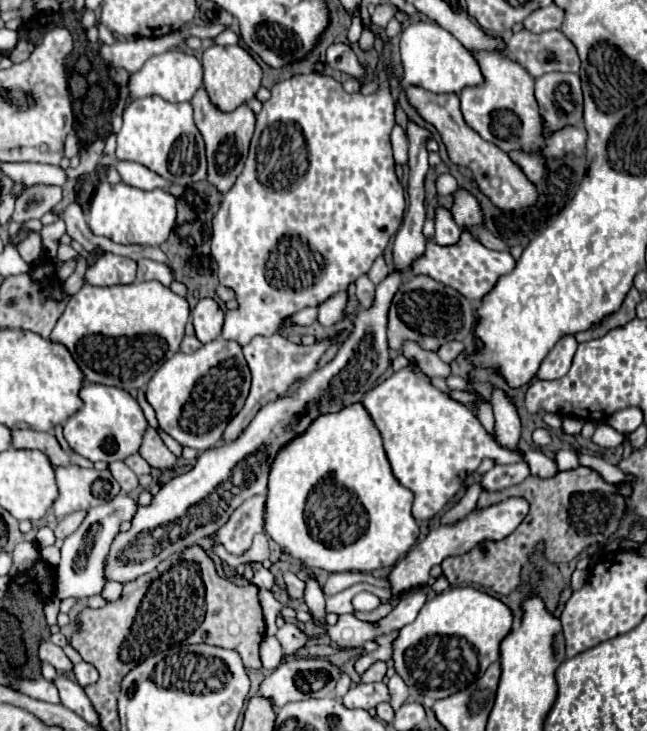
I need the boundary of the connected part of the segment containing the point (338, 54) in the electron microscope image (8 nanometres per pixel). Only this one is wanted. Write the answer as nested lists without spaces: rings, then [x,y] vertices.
[[[336,43],[332,47],[328,47],[326,51],[326,63],[342,73],[348,73],[356,79],[364,79],[368,75],[366,67],[356,59],[354,51],[350,49],[350,45],[342,45],[342,43]]]

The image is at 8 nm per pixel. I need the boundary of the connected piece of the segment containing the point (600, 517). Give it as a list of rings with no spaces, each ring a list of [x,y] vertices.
[[[578,467],[578,469],[572,469],[572,471],[560,471],[556,477],[550,477],[550,479],[528,475],[522,483],[518,483],[514,487],[508,487],[508,489],[502,489],[502,491],[482,491],[482,495],[478,499],[478,507],[488,507],[488,505],[498,503],[498,501],[502,501],[506,497],[512,497],[512,495],[524,497],[524,499],[530,501],[530,513],[528,513],[526,521],[510,537],[506,537],[506,539],[498,541],[498,543],[486,543],[484,551],[482,549],[474,549],[470,553],[462,555],[462,557],[446,559],[442,563],[442,569],[444,569],[444,577],[450,581],[452,587],[458,585],[458,583],[474,583],[474,585],[482,585],[486,589],[492,589],[494,593],[508,595],[508,593],[512,593],[518,587],[518,583],[520,583],[520,569],[528,561],[530,549],[538,541],[546,543],[544,555],[548,559],[552,559],[556,563],[570,561],[580,551],[584,551],[588,545],[606,541],[618,529],[618,523],[620,523],[622,511],[624,511],[624,497],[620,497],[616,493],[616,485],[606,483],[596,471],[592,471],[588,467]]]

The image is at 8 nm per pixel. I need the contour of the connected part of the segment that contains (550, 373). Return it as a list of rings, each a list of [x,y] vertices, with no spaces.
[[[572,335],[562,337],[556,347],[548,353],[548,357],[542,361],[540,369],[538,369],[538,379],[544,381],[554,381],[560,379],[568,373],[568,369],[572,367],[572,357],[576,355],[576,339]]]

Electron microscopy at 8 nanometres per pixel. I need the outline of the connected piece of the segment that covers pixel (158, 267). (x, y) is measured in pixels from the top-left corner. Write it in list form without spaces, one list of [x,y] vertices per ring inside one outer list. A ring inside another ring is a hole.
[[[140,259],[138,261],[138,281],[160,281],[162,285],[172,283],[172,275],[166,265],[150,261],[150,259]]]

